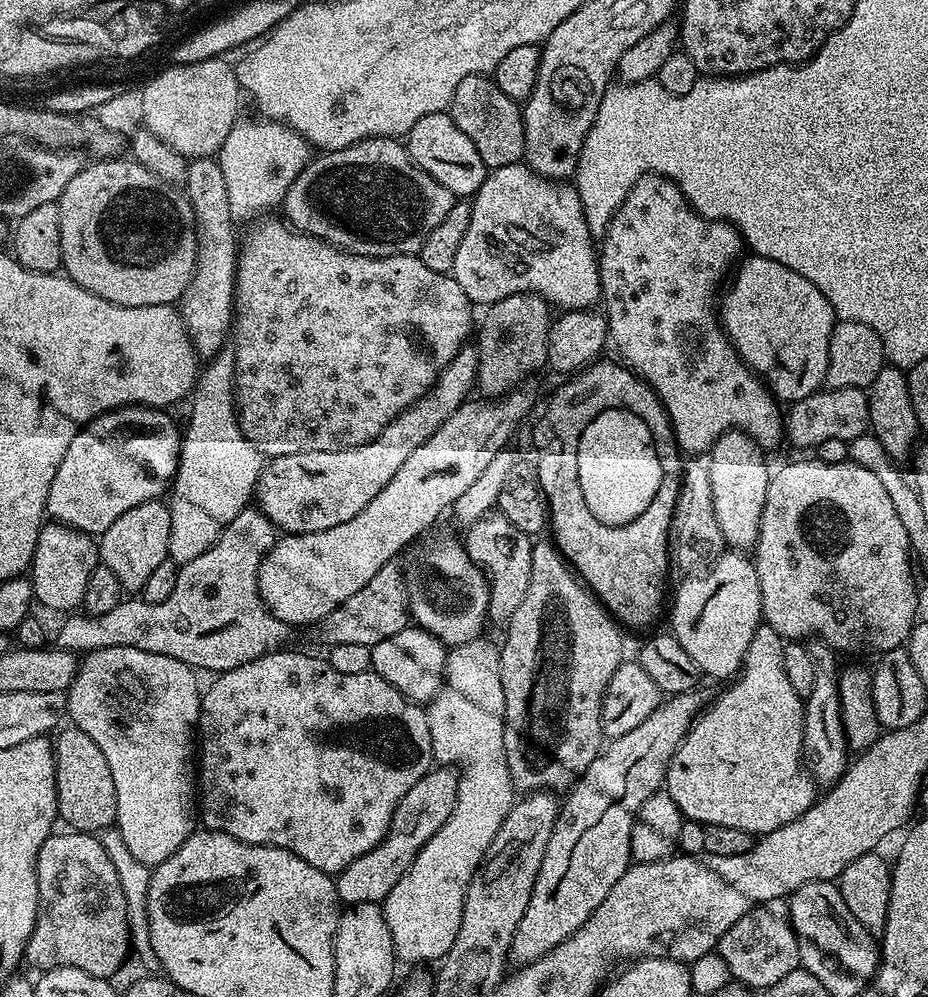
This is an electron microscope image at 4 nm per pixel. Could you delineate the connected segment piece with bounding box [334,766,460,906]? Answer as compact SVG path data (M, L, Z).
M436 766L429 770L410 790L406 790L406 798L398 802L394 810L394 818L390 818L388 832L384 840L374 850L354 858L350 866L346 866L341 872L335 873L336 897L340 899L341 905L351 906L354 904L380 904L398 886L398 878L410 870L418 850L442 830L446 818L456 805L458 794L459 775L451 767Z

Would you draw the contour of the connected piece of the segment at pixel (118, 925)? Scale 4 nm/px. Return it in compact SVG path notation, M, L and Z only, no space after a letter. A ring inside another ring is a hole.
M63 831L48 836L46 842L42 842L42 850L38 850L36 881L40 905L36 911L36 925L24 951L24 960L32 963L36 970L70 966L74 970L86 970L86 974L112 978L130 953L128 907L122 894L122 882L118 882L118 870L114 870L114 862L110 862L110 854L106 854L104 841L99 835Z

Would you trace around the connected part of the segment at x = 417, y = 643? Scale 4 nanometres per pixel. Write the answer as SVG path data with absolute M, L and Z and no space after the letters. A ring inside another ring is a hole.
M409 626L398 630L398 634L390 634L390 638L382 638L372 648L371 671L376 672L390 686L394 686L407 700L413 701L421 706L427 705L438 694L438 690L444 685L444 664L448 660L446 645L438 638L434 638L424 628Z

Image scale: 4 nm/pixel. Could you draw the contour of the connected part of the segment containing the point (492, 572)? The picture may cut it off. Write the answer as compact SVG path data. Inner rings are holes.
M498 510L487 512L473 524L467 525L465 532L468 533L462 536L464 549L488 579L488 620L500 626L507 625L514 610L522 606L522 598L526 598L526 590L530 586L533 541Z

